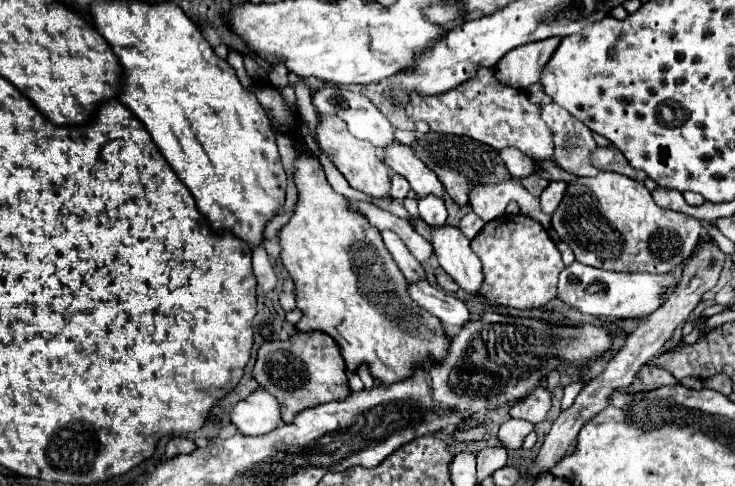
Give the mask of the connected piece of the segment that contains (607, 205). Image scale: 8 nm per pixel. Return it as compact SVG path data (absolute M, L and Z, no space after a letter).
M616 172L574 180L560 208L552 214L552 228L572 248L576 260L586 266L656 274L666 274L680 266L696 248L702 232L700 220L660 208L644 184Z

